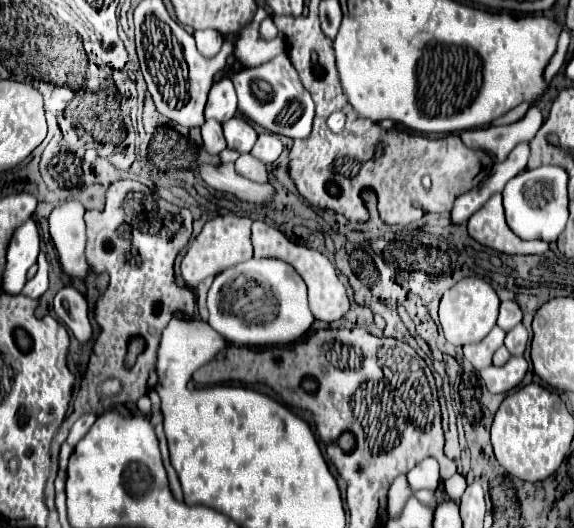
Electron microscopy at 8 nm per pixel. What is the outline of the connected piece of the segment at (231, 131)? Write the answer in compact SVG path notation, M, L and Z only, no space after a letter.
M235 116L231 120L227 120L223 124L225 130L225 138L227 138L227 146L237 150L237 152L251 152L255 140L257 140L257 132L255 128L241 116Z

